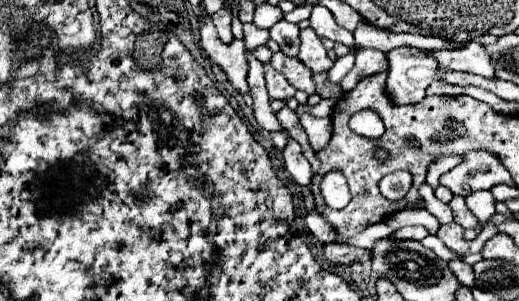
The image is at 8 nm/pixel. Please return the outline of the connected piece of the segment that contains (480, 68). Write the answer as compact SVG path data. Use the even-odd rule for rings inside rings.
M470 41L464 49L454 51L432 51L432 55L438 59L440 67L450 71L468 71L476 73L488 79L494 79L494 65L490 63L490 55L484 51L484 47L476 41Z

